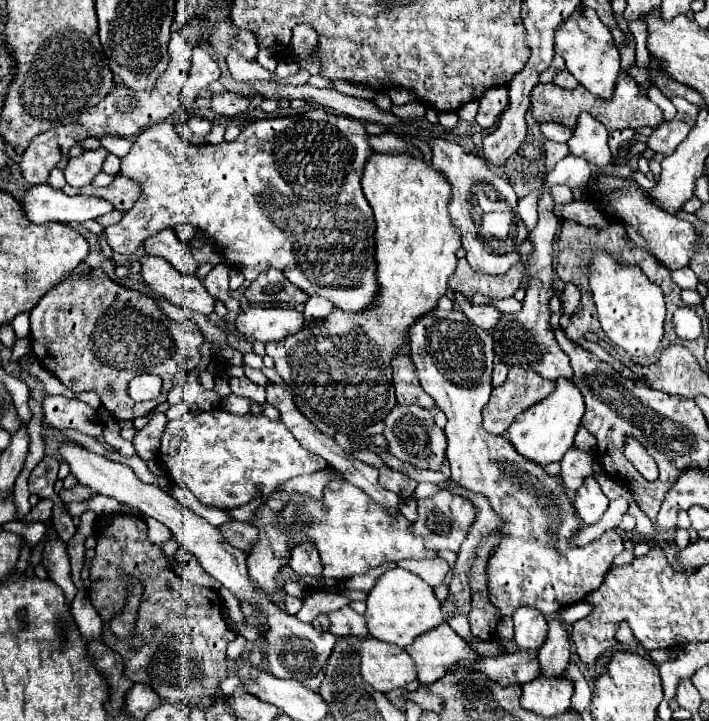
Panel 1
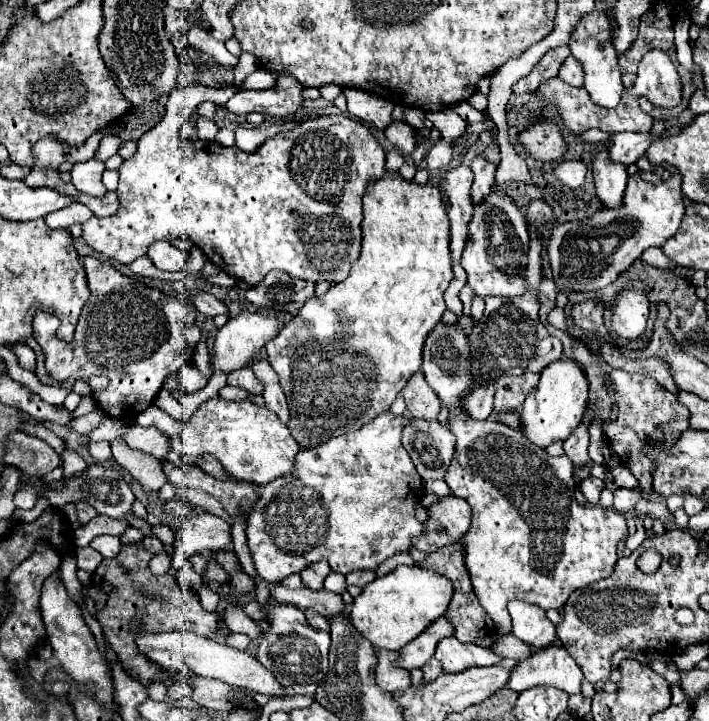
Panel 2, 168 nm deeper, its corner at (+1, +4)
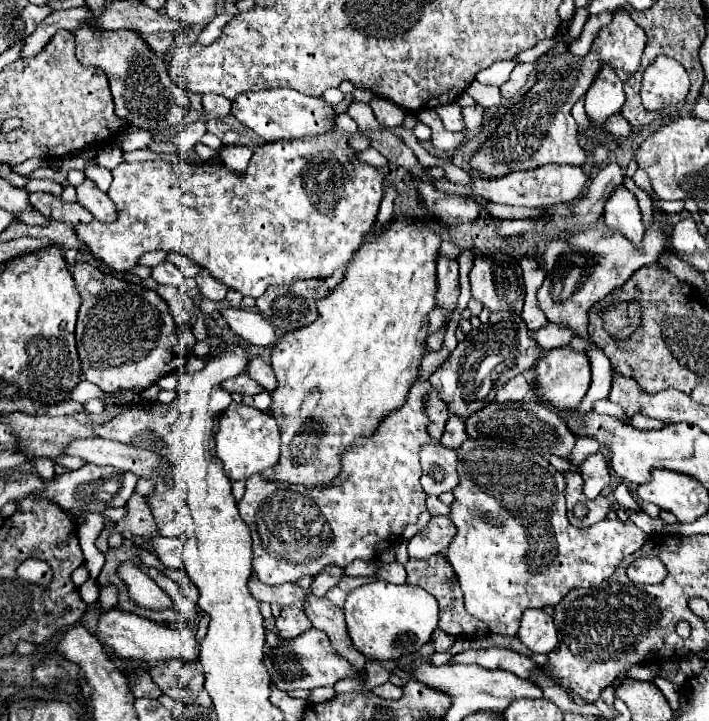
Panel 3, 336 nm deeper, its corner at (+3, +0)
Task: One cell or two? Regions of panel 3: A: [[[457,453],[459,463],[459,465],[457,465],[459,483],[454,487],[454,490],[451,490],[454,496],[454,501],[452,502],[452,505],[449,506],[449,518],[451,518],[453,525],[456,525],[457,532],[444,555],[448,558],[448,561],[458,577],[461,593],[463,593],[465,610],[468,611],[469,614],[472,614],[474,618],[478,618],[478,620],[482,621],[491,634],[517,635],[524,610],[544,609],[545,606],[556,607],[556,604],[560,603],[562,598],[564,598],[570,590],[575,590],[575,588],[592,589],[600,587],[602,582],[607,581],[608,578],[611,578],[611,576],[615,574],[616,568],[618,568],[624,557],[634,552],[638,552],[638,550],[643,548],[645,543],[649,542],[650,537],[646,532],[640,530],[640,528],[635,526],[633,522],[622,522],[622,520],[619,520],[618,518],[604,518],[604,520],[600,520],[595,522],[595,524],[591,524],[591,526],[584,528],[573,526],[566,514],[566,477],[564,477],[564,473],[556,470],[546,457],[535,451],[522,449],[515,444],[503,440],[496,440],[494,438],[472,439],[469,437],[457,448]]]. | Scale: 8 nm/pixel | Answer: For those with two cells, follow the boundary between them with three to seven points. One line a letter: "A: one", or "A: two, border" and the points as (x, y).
A: one

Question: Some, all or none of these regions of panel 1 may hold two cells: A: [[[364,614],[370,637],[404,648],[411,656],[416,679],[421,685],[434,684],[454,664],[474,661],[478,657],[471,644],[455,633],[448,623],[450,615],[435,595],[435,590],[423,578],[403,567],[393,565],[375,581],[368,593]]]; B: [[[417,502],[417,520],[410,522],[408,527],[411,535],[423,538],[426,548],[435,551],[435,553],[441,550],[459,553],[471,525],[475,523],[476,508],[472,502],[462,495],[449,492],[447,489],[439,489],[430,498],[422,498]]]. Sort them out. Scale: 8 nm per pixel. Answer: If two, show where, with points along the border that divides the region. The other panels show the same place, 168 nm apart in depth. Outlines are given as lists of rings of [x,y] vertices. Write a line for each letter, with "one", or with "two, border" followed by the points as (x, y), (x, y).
A: two, border (447, 622), (445, 621), (421, 633), (404, 649)
B: one

